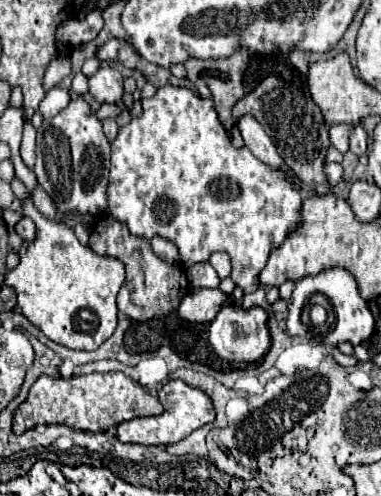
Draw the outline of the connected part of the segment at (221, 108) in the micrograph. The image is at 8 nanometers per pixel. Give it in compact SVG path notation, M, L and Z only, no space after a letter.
M239 49L235 55L225 57L225 59L189 59L185 61L185 69L187 69L187 79L199 89L199 93L205 99L211 99L215 103L217 115L221 125L229 131L233 127L233 119L231 119L231 107L237 103L237 99L241 99L245 95L243 89L243 75L245 69L249 65L249 53L247 49Z

